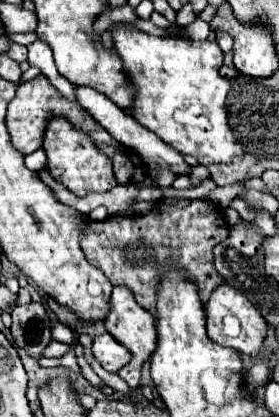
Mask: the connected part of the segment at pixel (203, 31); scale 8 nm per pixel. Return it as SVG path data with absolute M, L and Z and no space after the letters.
M196 18L192 24L183 29L183 34L192 41L205 41L211 32L208 23Z

